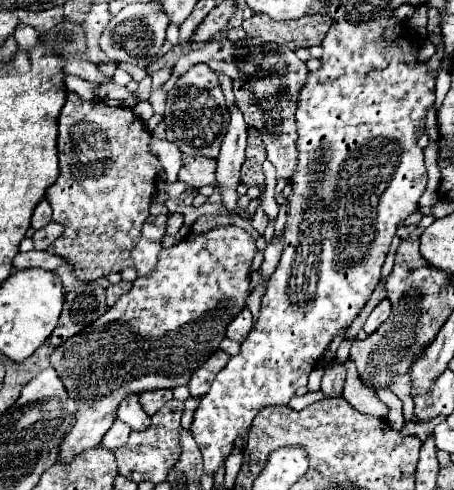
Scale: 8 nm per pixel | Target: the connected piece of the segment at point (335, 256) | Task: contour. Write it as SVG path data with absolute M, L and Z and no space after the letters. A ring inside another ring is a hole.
M388 16L388 18L378 18L378 20L370 20L364 24L350 24L346 20L334 20L324 42L322 42L322 56L320 56L320 68L316 72L310 72L306 78L306 84L302 86L298 100L296 100L296 148L298 148L298 166L296 166L296 174L292 174L290 184L292 184L292 192L288 196L288 204L286 204L286 228L284 228L284 248L282 248L282 258L280 264L276 268L276 272L272 274L270 282L268 282L268 290L262 296L262 308L260 308L260 318L254 326L254 330L248 334L248 338L242 342L240 354L232 356L228 360L228 364L218 372L210 392L202 398L196 414L194 414L194 422L190 428L190 434L196 438L196 444L200 446L202 458L204 458L204 470L206 472L216 472L228 458L228 454L234 448L236 436L246 432L254 420L254 416L264 408L264 406L282 406L288 404L288 400L294 396L296 388L306 386L308 382L308 374L314 370L316 362L320 360L322 352L326 350L326 346L330 344L330 340L340 332L346 330L352 320L360 314L360 310L364 308L366 300L370 298L370 294L374 292L376 284L380 282L380 270L386 258L386 252L390 248L390 242L400 226L402 220L406 220L412 212L416 212L418 208L418 198L422 196L422 192L426 190L426 166L424 166L424 154L422 148L418 148L418 138L424 134L426 128L426 112L430 110L430 106L434 104L434 84L436 84L436 74L438 70L428 70L426 64L418 62L420 56L420 44L414 44L411 37L400 34L404 27L398 27L396 16Z

